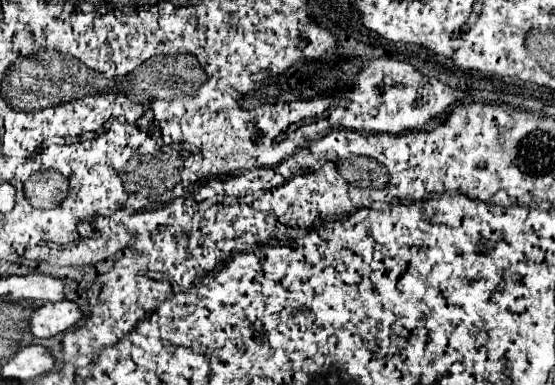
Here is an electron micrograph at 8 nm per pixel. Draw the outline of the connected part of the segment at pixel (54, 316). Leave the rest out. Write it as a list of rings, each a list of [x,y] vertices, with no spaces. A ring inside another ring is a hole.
[[[72,300],[46,302],[42,308],[34,312],[30,320],[30,332],[40,338],[50,338],[50,336],[70,330],[82,318],[84,318],[84,312]]]

